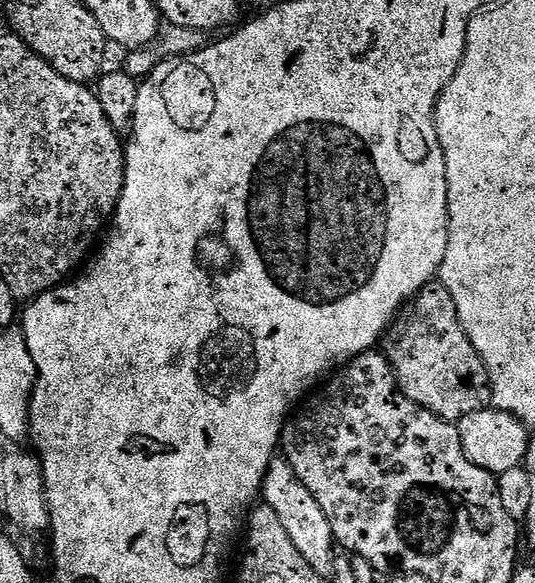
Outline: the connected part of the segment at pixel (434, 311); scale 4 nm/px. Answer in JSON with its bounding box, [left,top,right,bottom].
[386,280,489,420]

